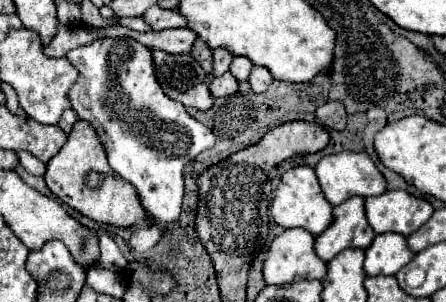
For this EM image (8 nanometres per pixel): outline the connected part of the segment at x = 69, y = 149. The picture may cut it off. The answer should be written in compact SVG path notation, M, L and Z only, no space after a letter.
M78 121L74 125L64 147L48 161L44 179L48 189L60 201L98 223L110 223L124 229L142 221L152 223L140 205L140 197L136 197L136 189L132 189L128 181L120 181L120 177L108 169L108 157L104 157L104 149L100 149L100 141L96 141L96 133L86 121Z

